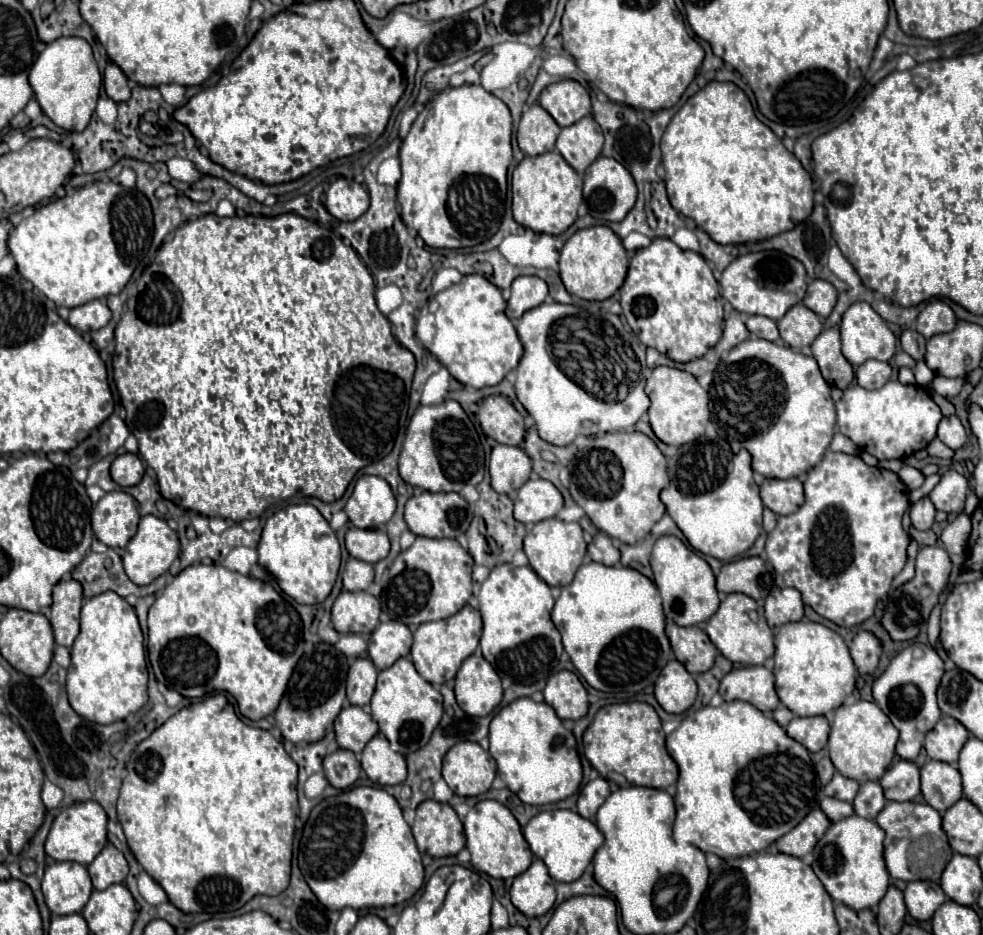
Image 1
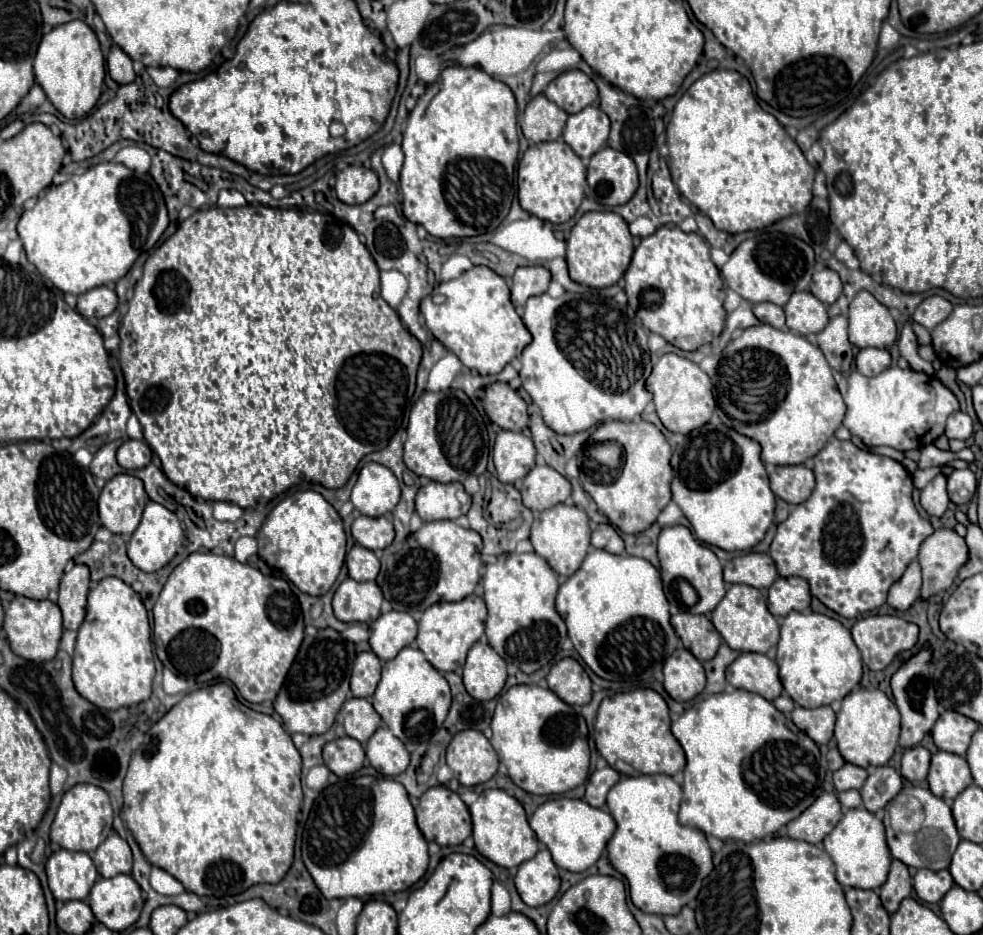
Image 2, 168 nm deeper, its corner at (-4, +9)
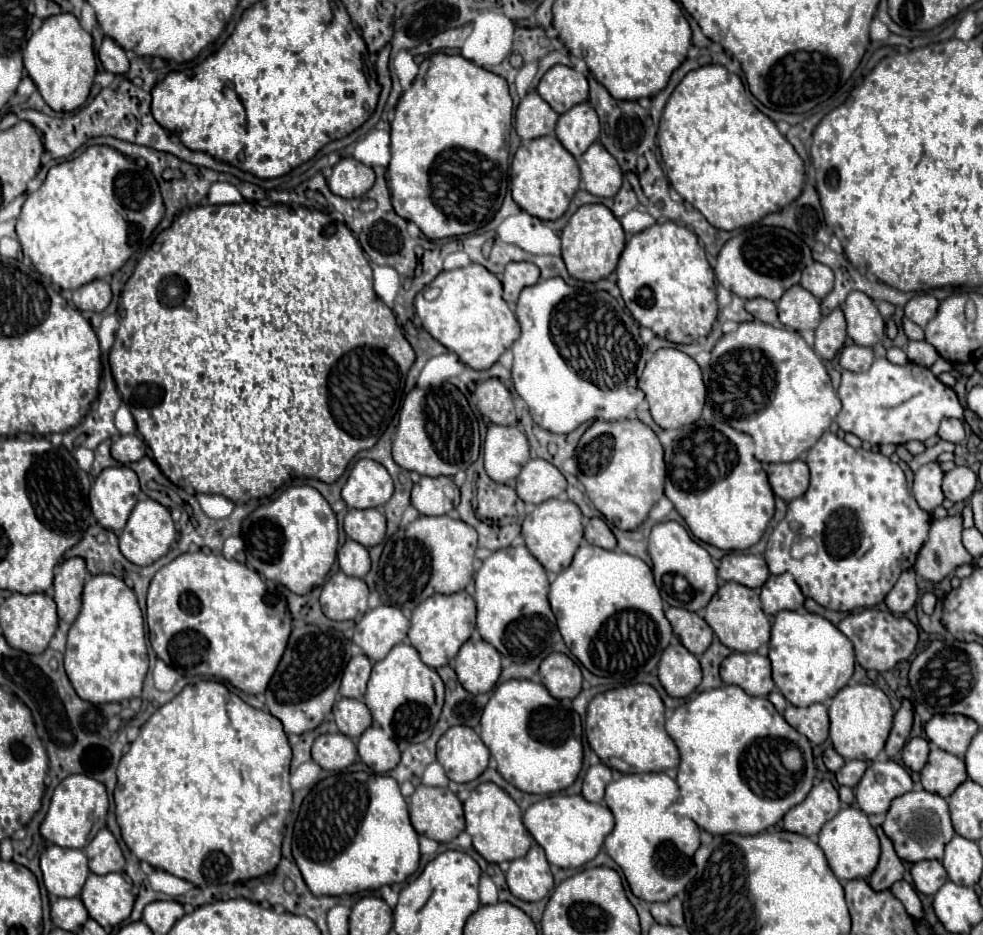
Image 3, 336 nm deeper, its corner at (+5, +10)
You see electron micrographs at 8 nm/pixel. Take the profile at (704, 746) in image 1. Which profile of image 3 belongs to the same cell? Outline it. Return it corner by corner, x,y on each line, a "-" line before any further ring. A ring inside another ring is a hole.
725,686
697,694
673,712
665,722
665,730
681,754
677,774
681,800
677,814
691,818
709,834
759,834
769,826
775,826
787,810
803,802
813,786
815,762
811,742
789,726
767,698
749,696
739,686

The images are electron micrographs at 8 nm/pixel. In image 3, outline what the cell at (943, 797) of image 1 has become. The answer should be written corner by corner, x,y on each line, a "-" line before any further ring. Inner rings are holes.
931,748
929,760
921,770
921,784
927,792
947,798
965,780
967,780
967,770
959,756
953,756
939,748

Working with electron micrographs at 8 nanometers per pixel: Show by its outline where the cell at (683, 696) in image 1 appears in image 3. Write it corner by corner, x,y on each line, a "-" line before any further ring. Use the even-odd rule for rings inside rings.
673,642
661,656
659,682
673,698
689,696
701,682
701,666
681,642

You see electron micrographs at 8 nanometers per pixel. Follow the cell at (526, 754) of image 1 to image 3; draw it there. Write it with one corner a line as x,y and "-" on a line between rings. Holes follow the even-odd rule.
507,680
499,684
481,716
481,740
497,762
497,772
529,794
551,794
571,786
583,764
579,714
553,698
543,684

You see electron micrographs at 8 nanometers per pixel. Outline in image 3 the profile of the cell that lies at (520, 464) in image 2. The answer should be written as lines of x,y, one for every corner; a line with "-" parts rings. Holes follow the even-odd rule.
491,424
483,444
485,470
495,482
513,480
529,460
527,436
515,426

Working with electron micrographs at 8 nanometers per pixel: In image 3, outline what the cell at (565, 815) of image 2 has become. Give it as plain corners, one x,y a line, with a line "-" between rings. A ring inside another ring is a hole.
555,794
531,804
523,814
523,824
535,842
543,846
549,864
559,868
579,868
599,854
605,836
613,830
613,814
607,806
587,802
583,796

